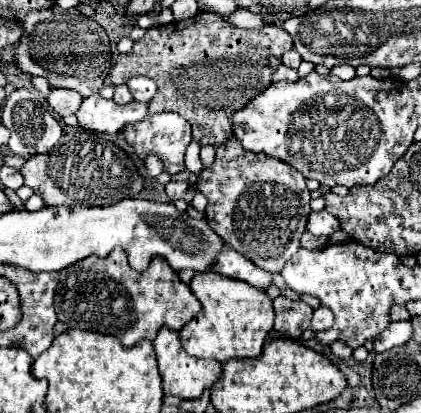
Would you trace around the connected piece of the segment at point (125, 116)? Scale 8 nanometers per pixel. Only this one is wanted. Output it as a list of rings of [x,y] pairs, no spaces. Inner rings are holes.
[[[96,93],[96,95],[82,99],[82,103],[74,115],[78,119],[80,129],[88,129],[88,131],[96,131],[96,133],[118,133],[126,123],[142,121],[148,115],[148,103],[136,103],[134,101],[134,103],[128,103],[128,107],[120,107],[112,99],[104,99]]]

